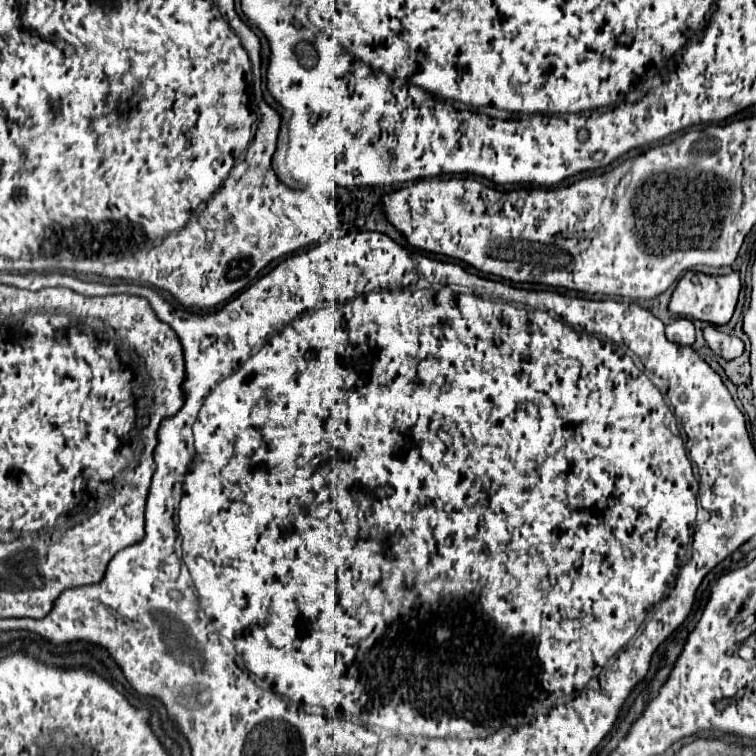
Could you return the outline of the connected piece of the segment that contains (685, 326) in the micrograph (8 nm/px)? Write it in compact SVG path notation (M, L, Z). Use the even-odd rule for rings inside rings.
M674 319L666 327L666 337L676 345L692 345L694 343L694 325L688 319Z

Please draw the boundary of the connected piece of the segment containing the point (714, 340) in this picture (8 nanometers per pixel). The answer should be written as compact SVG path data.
M708 325L706 329L704 329L704 341L706 341L706 345L718 355L718 357L722 357L722 359L736 359L736 357L740 357L742 353L744 353L744 343L736 337L736 335L732 335L732 333L724 333L722 329L718 329L718 327L712 327L712 325Z

